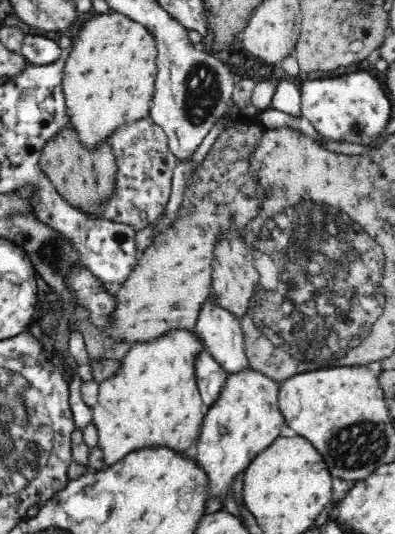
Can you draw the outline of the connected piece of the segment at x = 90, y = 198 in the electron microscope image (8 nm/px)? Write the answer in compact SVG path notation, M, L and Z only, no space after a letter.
M66 125L45 141L39 166L72 207L89 217L100 217L98 203L104 203L108 199L117 174L115 155L109 140L104 140L97 146L84 146L84 142L78 139L78 130L72 125Z

